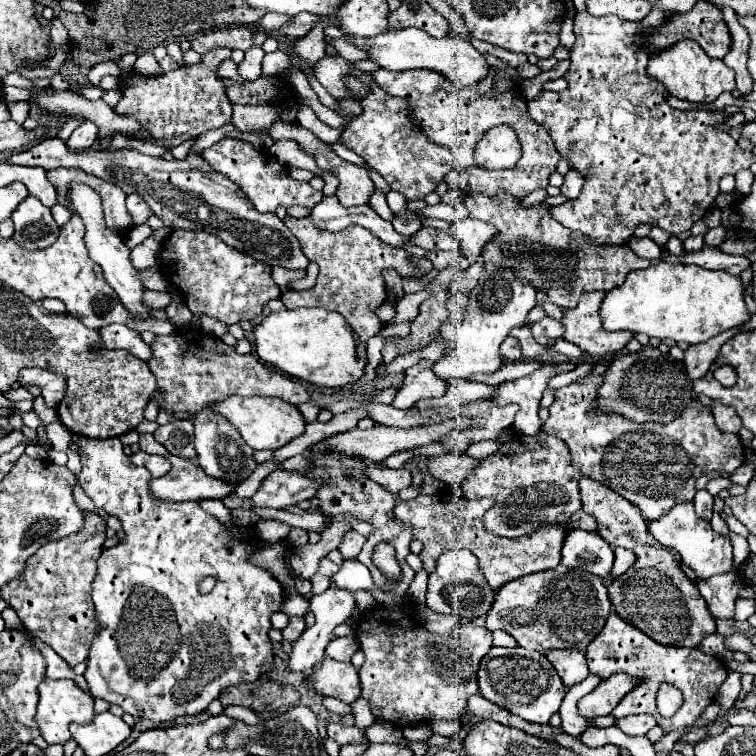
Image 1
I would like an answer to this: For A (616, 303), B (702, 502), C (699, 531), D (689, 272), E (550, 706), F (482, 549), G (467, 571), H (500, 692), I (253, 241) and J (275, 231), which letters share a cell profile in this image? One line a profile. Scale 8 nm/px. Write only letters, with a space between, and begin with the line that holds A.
A D
B
C
E H
F
G
I J

